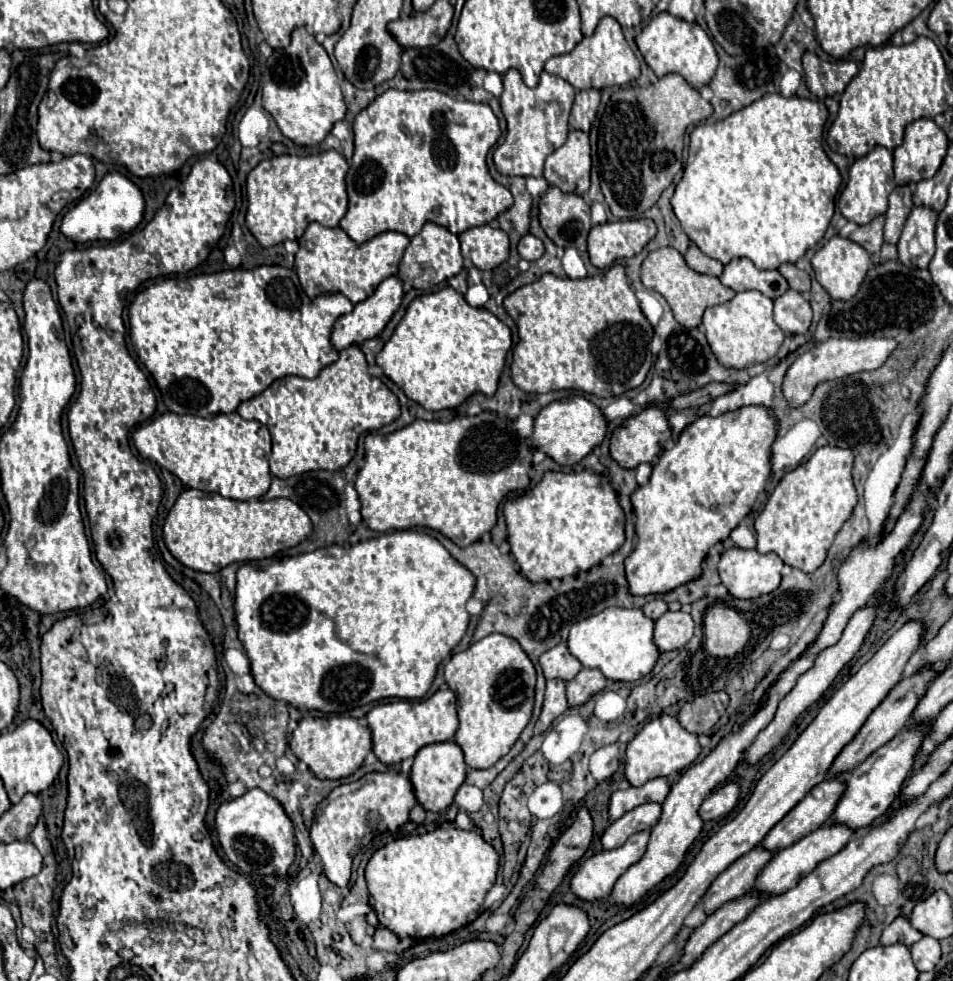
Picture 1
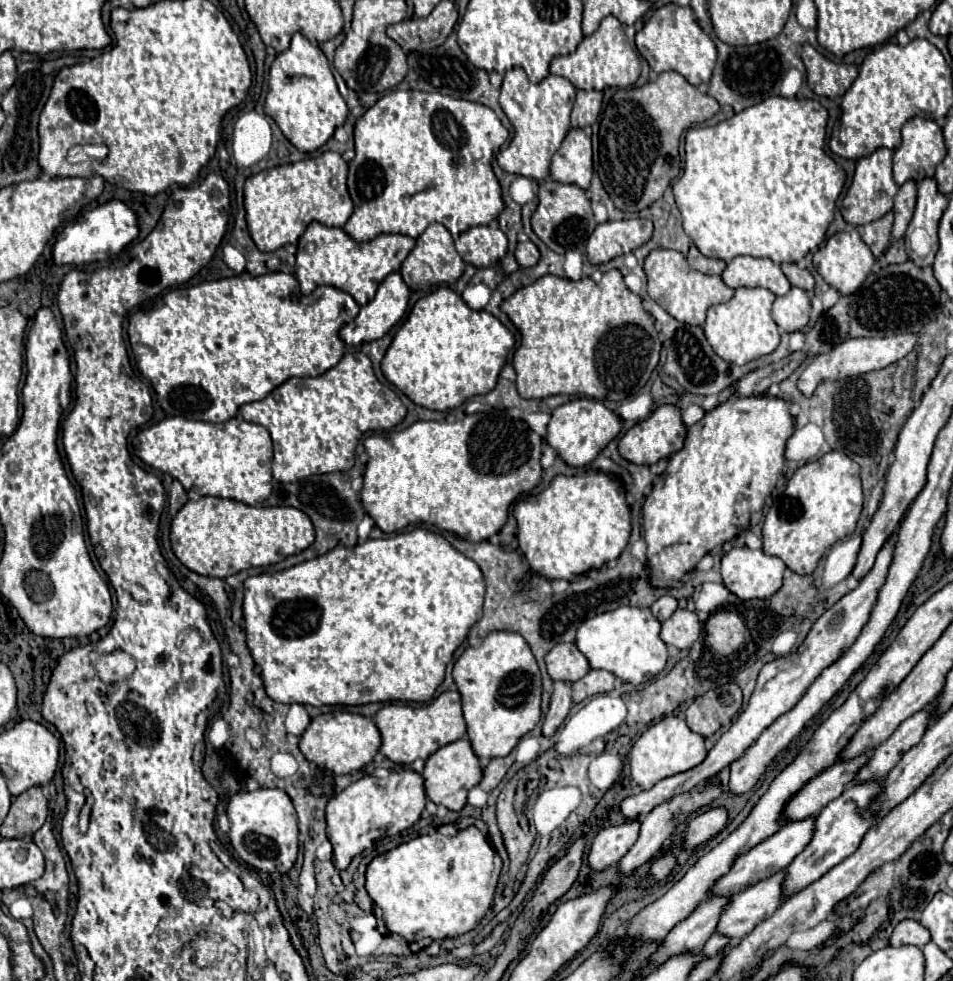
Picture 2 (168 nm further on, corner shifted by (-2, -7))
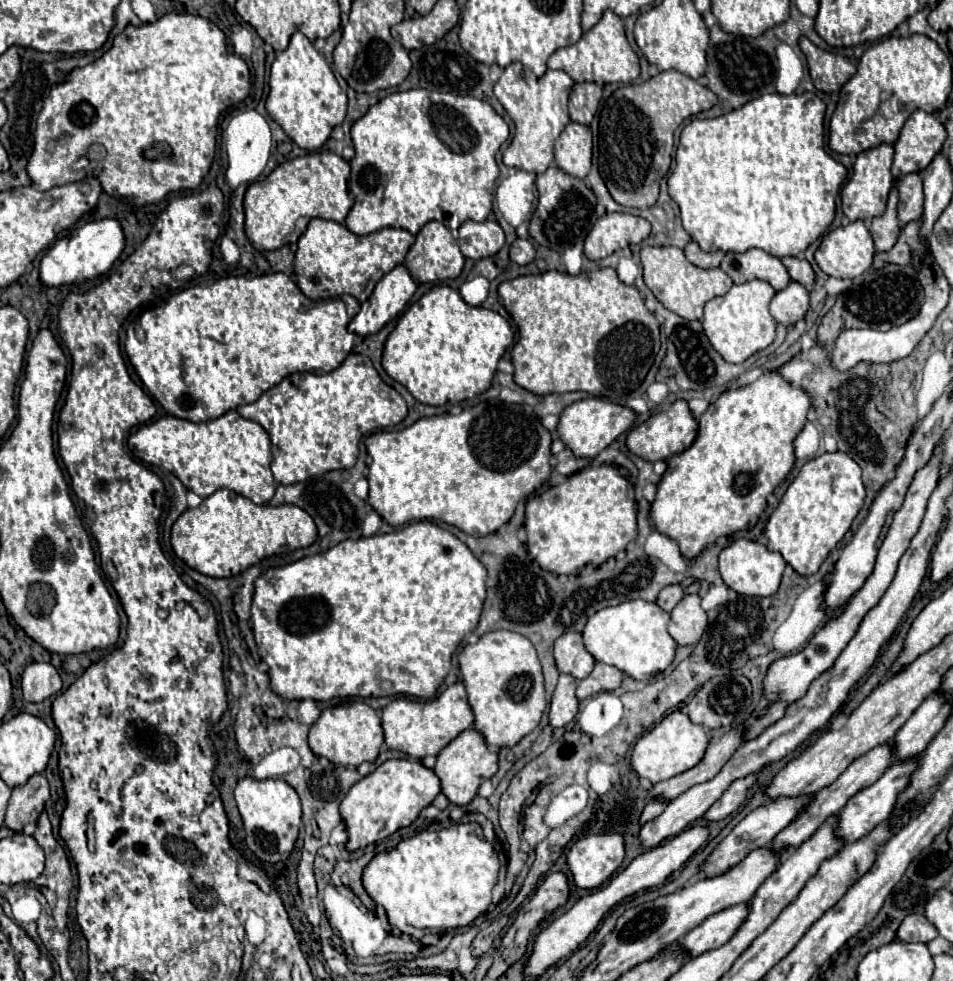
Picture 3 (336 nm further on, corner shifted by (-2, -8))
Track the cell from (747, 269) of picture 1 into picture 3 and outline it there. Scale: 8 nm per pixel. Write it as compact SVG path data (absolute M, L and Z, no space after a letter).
M751 248L741 254L727 252L721 262L721 270L727 272L735 284L759 278L769 282L775 290L783 290L791 282L783 262L759 248Z

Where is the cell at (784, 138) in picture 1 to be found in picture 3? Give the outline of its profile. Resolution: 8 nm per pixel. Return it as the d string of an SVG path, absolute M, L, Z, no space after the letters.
M803 92L803 94L763 94L747 104L743 104L737 110L731 110L723 116L717 118L707 118L707 120L691 120L679 136L679 146L677 146L677 154L675 154L675 170L669 176L669 196L677 202L679 210L681 210L681 220L683 220L683 228L689 232L689 236L693 240L697 240L697 244L701 246L701 250L711 252L713 250L723 250L723 252L745 252L749 248L761 248L765 252L769 252L771 256L783 258L783 256L801 256L805 252L805 248L815 242L819 236L823 236L823 232L829 228L829 224L833 222L833 216L836 212L836 198L839 195L839 188L847 176L847 170L843 164L839 164L837 160L833 160L827 152L825 152L825 144L823 144L823 116L825 116L825 102L815 96L813 92Z

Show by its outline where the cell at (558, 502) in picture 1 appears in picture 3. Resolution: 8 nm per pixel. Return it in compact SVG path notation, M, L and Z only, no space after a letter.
M601 464L585 466L583 470L571 474L563 484L533 496L525 508L525 530L527 530L527 550L533 560L555 574L573 574L585 564L603 564L617 552L625 550L629 542L637 538L637 506L635 506L633 484L621 474L619 466Z

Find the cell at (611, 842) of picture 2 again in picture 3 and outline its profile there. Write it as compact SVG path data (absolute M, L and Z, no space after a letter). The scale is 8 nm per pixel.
M591 834L579 838L567 852L567 866L577 888L599 888L621 866L625 856L621 836Z

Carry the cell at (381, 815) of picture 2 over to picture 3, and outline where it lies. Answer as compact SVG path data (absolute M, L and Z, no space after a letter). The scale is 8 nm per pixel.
M393 758L383 762L381 766L377 766L375 772L353 784L353 788L341 802L341 818L345 820L349 832L347 850L365 848L367 844L381 840L381 830L383 838L387 838L399 828L409 826L417 820L419 812L435 800L439 792L441 784L437 774L431 768L425 768L421 760Z

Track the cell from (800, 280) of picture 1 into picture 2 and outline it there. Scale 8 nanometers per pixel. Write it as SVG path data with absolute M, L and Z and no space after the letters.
M783 263L781 269L793 287L799 287L805 291L813 289L813 275L807 269L799 269L795 263Z

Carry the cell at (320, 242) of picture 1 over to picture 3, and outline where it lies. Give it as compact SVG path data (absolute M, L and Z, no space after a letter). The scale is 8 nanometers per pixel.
M313 218L307 230L301 234L299 248L295 252L293 266L297 286L313 300L349 294L359 302L365 302L371 296L375 284L397 264L403 264L413 240L415 236L403 228L383 228L367 236L357 236L349 232L345 224Z

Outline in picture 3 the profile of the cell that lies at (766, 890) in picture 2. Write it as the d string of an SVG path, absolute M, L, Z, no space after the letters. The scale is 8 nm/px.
M737 904L727 910L721 910L709 916L703 924L699 924L685 938L681 938L679 946L683 952L687 950L689 958L697 958L699 954L707 950L721 948L737 932L745 916L747 916L747 904Z

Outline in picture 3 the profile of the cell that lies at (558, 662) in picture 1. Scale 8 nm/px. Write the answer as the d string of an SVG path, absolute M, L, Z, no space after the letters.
M565 632L555 640L555 662L559 672L571 674L577 680L589 676L595 666L595 658L585 650L579 632Z

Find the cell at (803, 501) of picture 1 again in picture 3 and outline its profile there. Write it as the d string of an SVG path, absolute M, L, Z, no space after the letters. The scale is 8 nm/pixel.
M845 452L823 454L809 460L799 476L789 484L779 506L771 514L765 536L767 548L779 552L795 572L809 576L815 574L827 554L843 540L851 528L853 518L861 510L865 488L861 482L861 468Z

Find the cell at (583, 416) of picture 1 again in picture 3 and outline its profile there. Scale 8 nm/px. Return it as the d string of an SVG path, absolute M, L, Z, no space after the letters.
M585 398L573 402L559 418L559 438L573 450L579 458L595 458L601 450L605 450L619 434L627 432L635 422L635 412L627 406L613 404L603 398Z

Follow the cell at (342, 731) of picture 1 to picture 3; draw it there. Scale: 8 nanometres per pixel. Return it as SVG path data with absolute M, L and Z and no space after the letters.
M349 702L325 708L319 720L309 730L309 748L337 766L359 766L363 762L375 762L379 748L383 746L383 728L379 712L365 702Z

